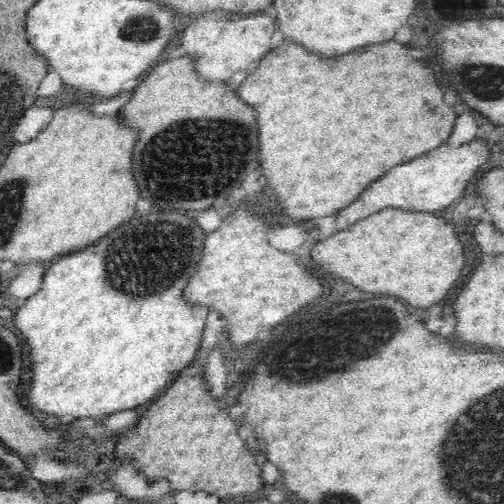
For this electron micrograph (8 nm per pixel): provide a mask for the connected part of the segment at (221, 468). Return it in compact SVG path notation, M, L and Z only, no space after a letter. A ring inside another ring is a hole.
M187 366L178 375L175 382L163 390L151 403L148 404L144 414L138 418L136 426L119 435L115 446L116 465L128 461L138 466L148 481L157 481L161 478L170 480L170 492L175 494L180 490L190 489L193 492L206 491L222 498L236 498L260 490L262 483L262 456L254 445L246 444L239 435L240 420L230 418L226 405L219 399L212 397L206 389L204 371L200 366Z

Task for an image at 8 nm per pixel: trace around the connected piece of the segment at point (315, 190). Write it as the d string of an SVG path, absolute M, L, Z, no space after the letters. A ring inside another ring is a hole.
M394 40L333 57L323 57L300 43L286 41L268 51L239 88L238 96L254 106L260 124L260 168L268 180L266 190L280 200L286 216L310 218L312 222L320 222L323 216L353 204L371 182L396 164L444 145L457 119L454 108L444 102L436 74L422 60L412 58L408 46Z

